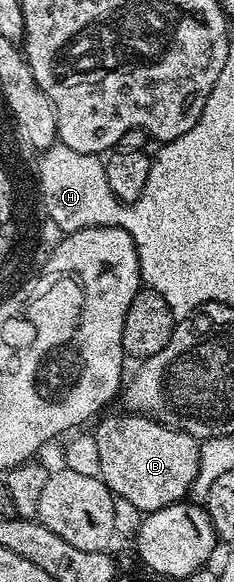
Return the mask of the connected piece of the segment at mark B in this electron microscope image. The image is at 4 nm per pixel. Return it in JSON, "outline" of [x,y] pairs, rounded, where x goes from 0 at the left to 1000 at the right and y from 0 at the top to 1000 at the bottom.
{"outline":[[[440,713],[393,742],[427,778],[427,823],[491,854],[547,856],[615,883],[791,861],[838,821],[850,758],[628,715],[517,713]]]}

